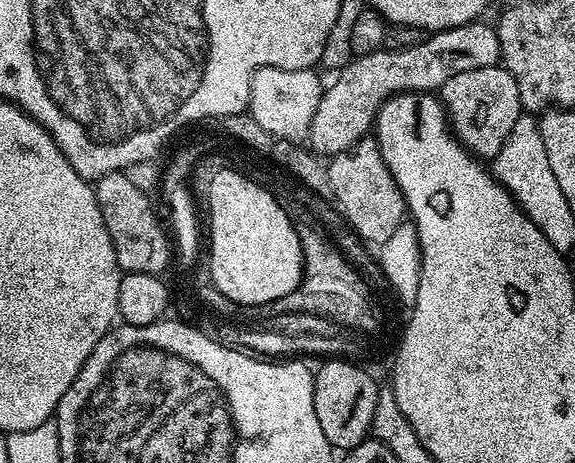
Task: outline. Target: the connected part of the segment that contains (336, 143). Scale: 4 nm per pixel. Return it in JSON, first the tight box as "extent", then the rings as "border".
{"extent":[308,19,501,155],"border":[[[478,19],[469,25],[430,32],[426,41],[405,49],[382,47],[362,57],[354,56],[322,92],[315,119],[311,119],[308,148],[318,155],[347,151],[374,128],[383,103],[395,94],[437,91],[443,83],[447,83],[447,79],[451,79],[451,75],[459,75],[459,71],[498,64],[501,60],[501,43],[497,30],[492,24],[484,25],[483,22]]]}

